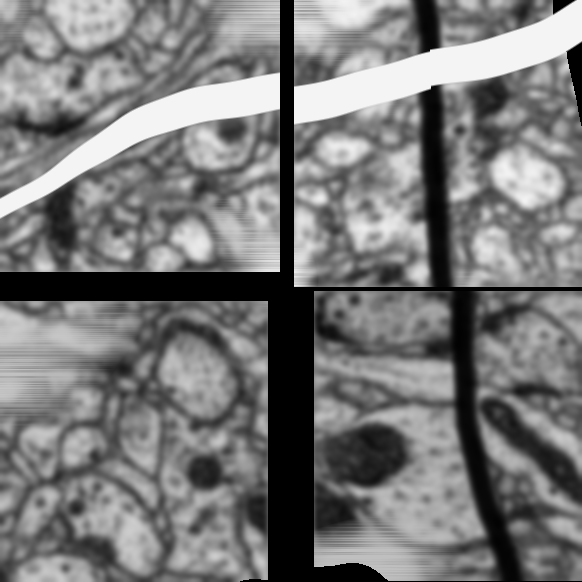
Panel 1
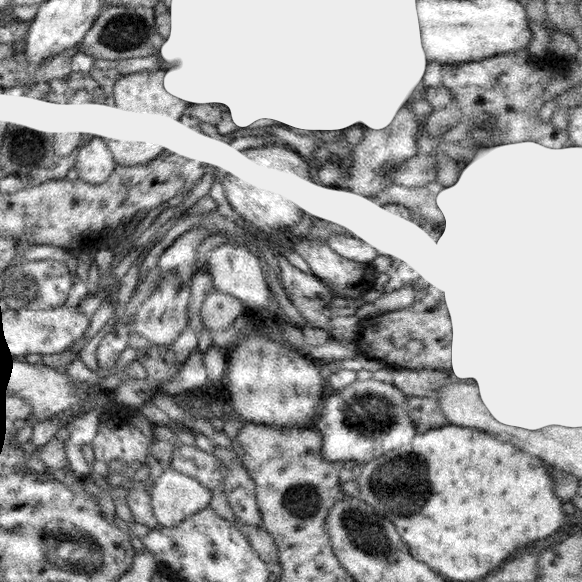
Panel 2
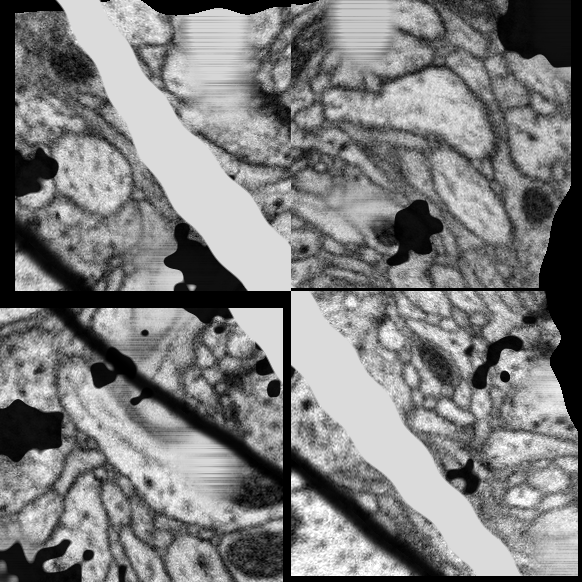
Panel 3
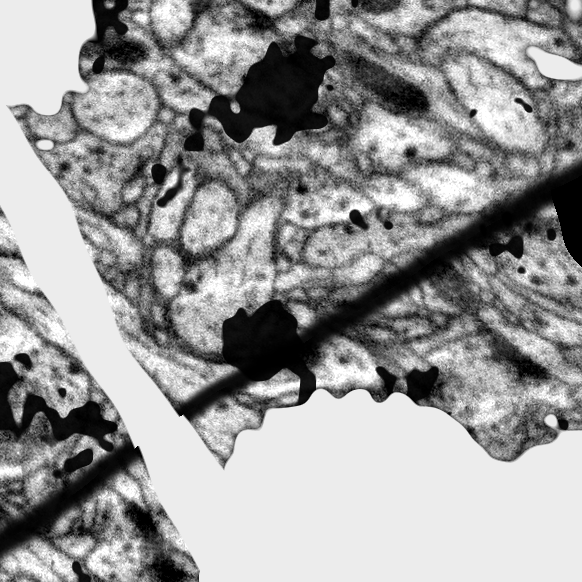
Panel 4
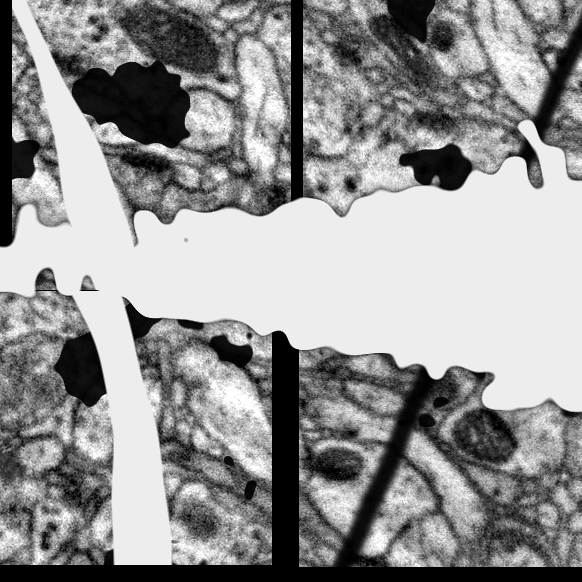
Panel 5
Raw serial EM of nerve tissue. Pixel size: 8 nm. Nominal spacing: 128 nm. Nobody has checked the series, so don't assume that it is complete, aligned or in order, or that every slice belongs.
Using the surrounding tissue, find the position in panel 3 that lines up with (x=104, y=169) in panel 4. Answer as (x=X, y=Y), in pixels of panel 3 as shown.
(x=80, y=247)

